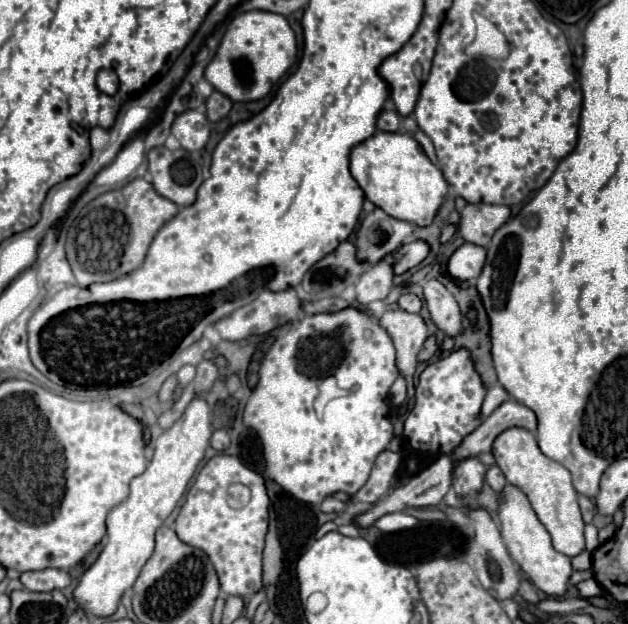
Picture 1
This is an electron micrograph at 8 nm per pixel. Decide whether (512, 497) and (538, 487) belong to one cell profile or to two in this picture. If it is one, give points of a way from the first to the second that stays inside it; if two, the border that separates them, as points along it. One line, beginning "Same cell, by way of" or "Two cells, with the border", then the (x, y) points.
Two cells, with the border (508, 485), (516, 486), (521, 492), (525, 493), (537, 518), (539, 518), (541, 524), (545, 526), (547, 532), (551, 535), (553, 548), (571, 559)

